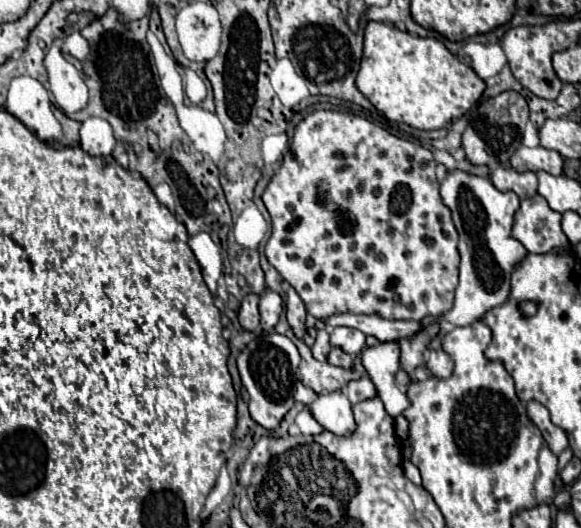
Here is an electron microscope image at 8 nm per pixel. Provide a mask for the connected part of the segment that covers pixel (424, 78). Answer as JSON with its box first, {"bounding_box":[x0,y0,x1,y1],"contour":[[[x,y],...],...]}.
{"bounding_box":[356,21,486,129],"contour":[[[370,21],[364,33],[364,57],[360,65],[360,73],[356,77],[356,85],[370,103],[386,115],[386,119],[396,123],[406,123],[414,129],[442,129],[446,123],[456,121],[464,117],[474,103],[482,97],[486,85],[484,81],[474,73],[472,67],[464,65],[458,57],[454,57],[438,39],[434,37],[418,37],[410,35],[406,31],[398,31],[392,25]]]}

